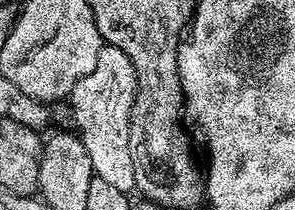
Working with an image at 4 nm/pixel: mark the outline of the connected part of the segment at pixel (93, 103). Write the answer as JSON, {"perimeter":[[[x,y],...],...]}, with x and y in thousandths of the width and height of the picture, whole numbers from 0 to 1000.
{"perimeter":[[[349,214],[325,329],[271,367],[271,386],[258,386],[231,457],[234,524],[251,538],[258,638],[285,671],[298,748],[312,748],[322,838],[431,919],[458,905],[441,705],[441,562],[464,419],[461,329],[447,329],[447,290],[434,290],[420,233]]]}

